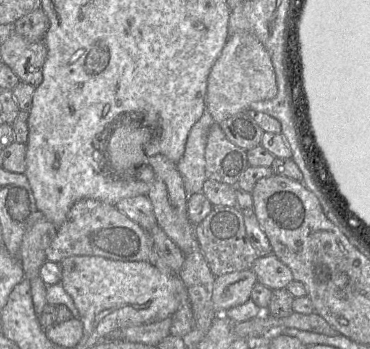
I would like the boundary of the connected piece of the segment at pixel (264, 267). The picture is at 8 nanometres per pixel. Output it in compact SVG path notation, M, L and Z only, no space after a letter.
M273 254L257 258L251 270L256 275L257 282L272 291L286 289L293 281L290 269Z

